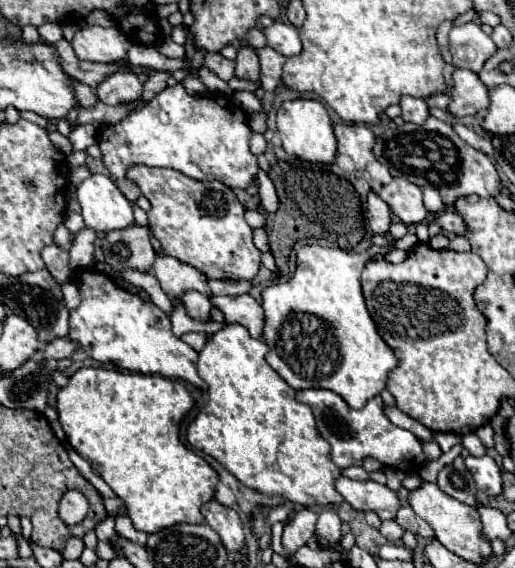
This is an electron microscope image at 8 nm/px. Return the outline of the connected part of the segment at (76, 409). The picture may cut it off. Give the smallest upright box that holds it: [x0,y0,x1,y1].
[56,368,218,534]

